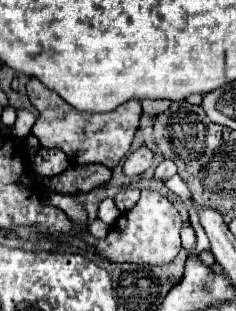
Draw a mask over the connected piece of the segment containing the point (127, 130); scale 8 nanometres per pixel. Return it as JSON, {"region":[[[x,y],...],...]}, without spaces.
{"region":[[[37,78],[27,82],[26,91],[32,105],[39,110],[39,118],[31,128],[31,134],[39,136],[39,144],[43,148],[61,148],[69,160],[78,160],[79,165],[96,163],[113,166],[127,156],[141,120],[139,100],[129,100],[107,114],[89,114],[69,106]]]}

